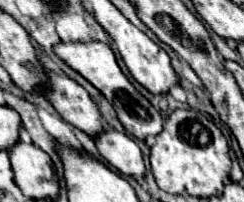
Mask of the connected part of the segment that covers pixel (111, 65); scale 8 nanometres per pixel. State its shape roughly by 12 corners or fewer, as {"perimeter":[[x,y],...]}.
{"perimeter":[[100,41],[58,43],[54,53],[114,107],[126,133],[162,131],[162,115]]}

